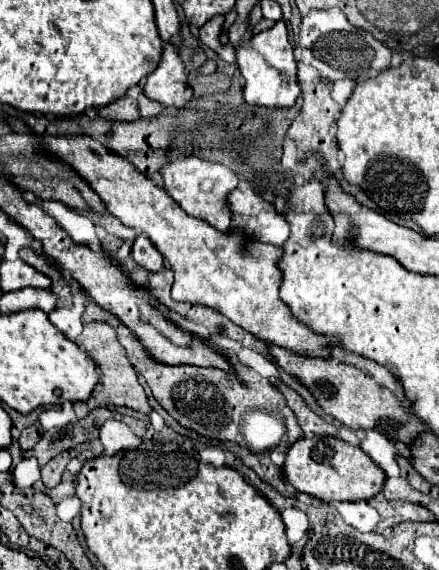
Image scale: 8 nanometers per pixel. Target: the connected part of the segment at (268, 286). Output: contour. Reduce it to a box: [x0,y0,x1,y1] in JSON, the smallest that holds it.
[45,136,333,356]

